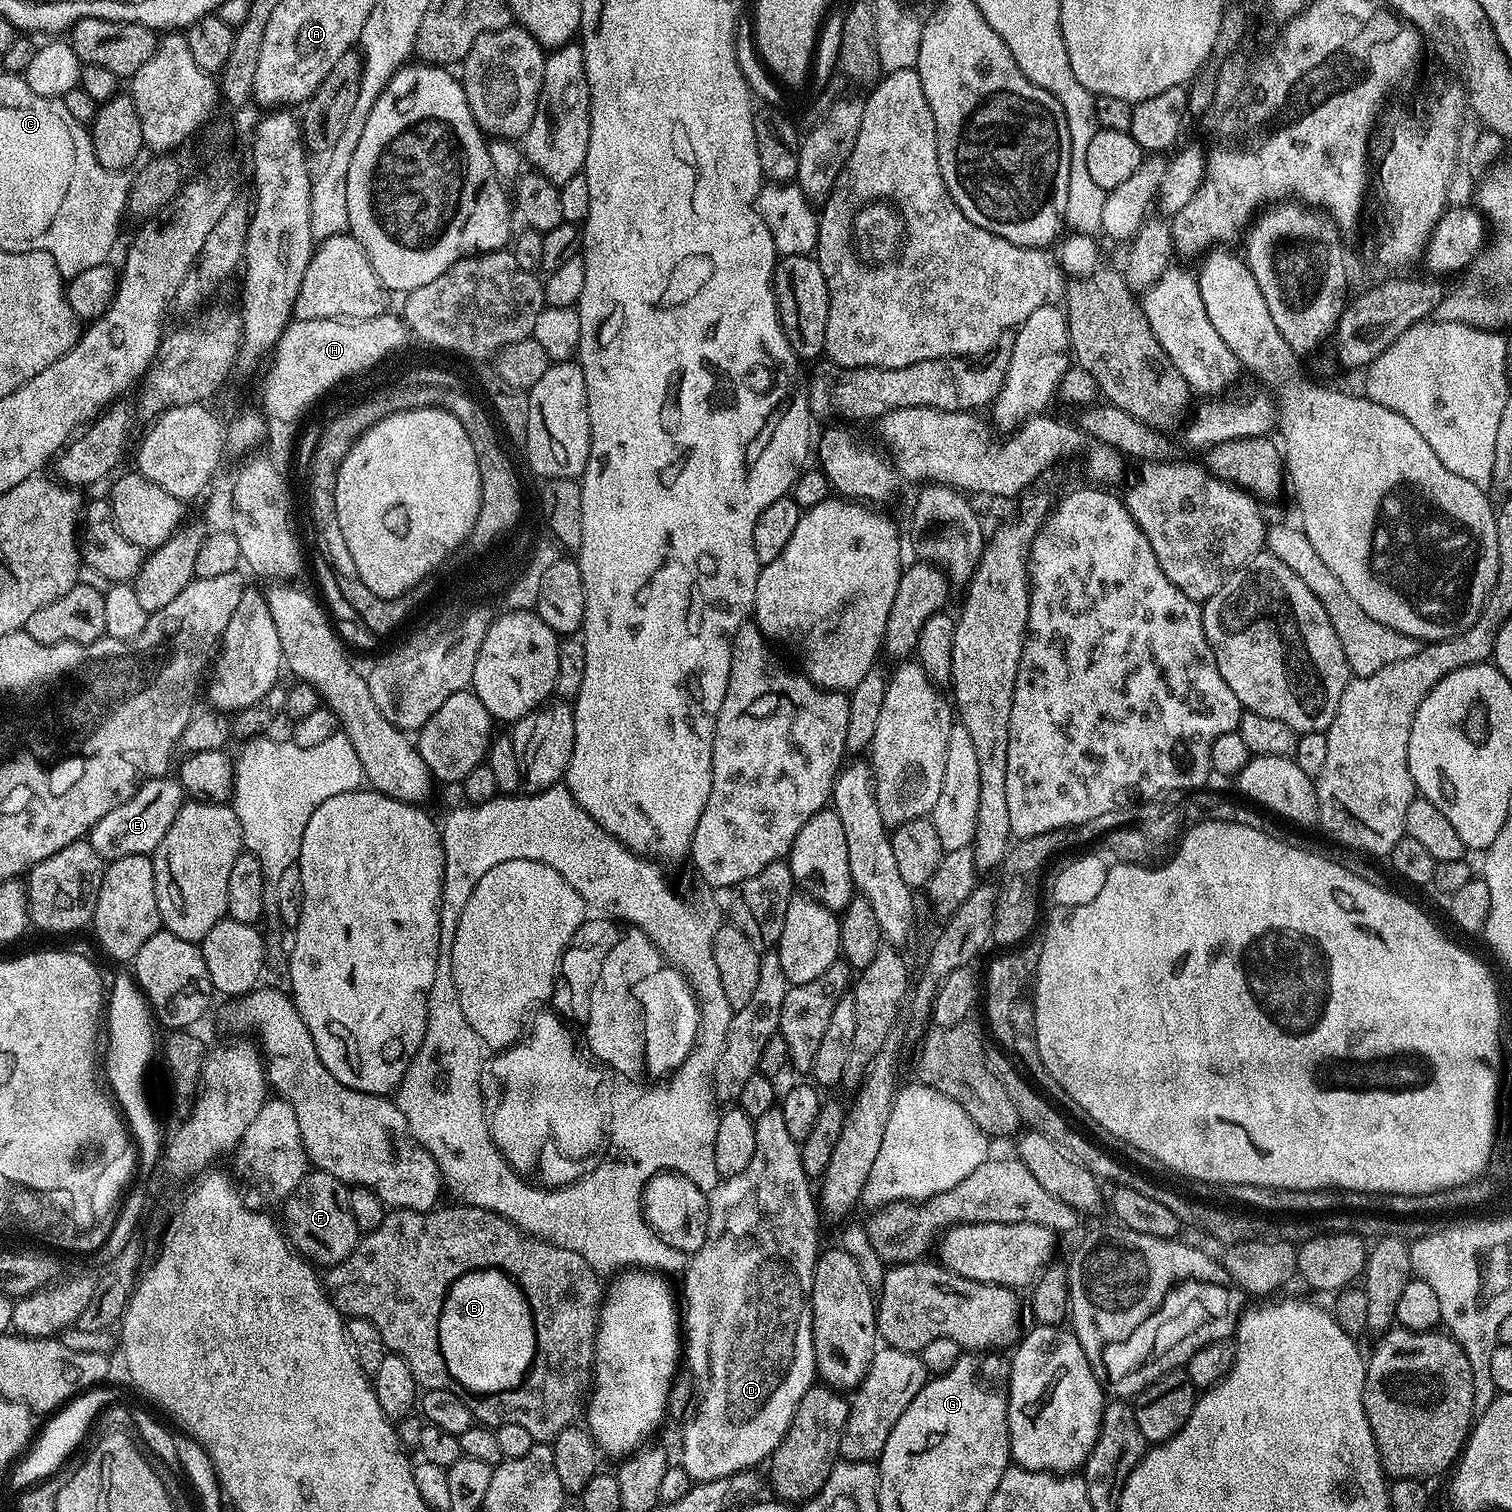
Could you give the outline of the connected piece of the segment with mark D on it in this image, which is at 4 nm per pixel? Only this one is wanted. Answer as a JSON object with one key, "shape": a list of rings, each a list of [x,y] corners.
{"shape":[[[778,1106],[766,1110],[761,1116],[755,1117],[756,1122],[756,1133],[754,1134],[754,1158],[750,1158],[750,1162],[746,1166],[746,1170],[742,1170],[742,1174],[737,1176],[730,1176],[721,1179],[716,1185],[716,1189],[710,1193],[707,1193],[706,1209],[707,1209],[707,1221],[705,1232],[705,1241],[702,1242],[700,1248],[697,1248],[690,1256],[687,1261],[686,1271],[683,1273],[684,1276],[684,1300],[682,1296],[682,1344],[686,1349],[686,1368],[687,1371],[691,1372],[695,1380],[695,1388],[700,1392],[704,1392],[704,1404],[703,1404],[703,1415],[696,1416],[696,1422],[692,1424],[692,1427],[688,1430],[688,1433],[682,1437],[682,1443],[684,1444],[680,1448],[680,1460],[679,1463],[686,1470],[686,1474],[690,1474],[693,1481],[699,1482],[701,1480],[717,1480],[719,1476],[729,1476],[735,1472],[743,1472],[745,1470],[755,1469],[756,1464],[763,1465],[765,1461],[771,1457],[772,1451],[776,1449],[777,1445],[780,1444],[780,1439],[784,1437],[786,1430],[792,1418],[794,1416],[794,1410],[798,1406],[798,1402],[802,1402],[802,1394],[806,1394],[806,1390],[810,1390],[813,1386],[814,1381],[817,1379],[818,1373],[816,1370],[816,1355],[814,1354],[814,1342],[812,1341],[812,1275],[816,1269],[816,1257],[821,1251],[822,1243],[820,1244],[820,1224],[816,1221],[818,1217],[818,1200],[814,1195],[814,1188],[810,1185],[810,1178],[802,1170],[802,1158],[800,1157],[800,1145],[794,1138],[790,1138],[790,1134],[786,1131],[786,1118],[782,1118],[782,1110]]]}

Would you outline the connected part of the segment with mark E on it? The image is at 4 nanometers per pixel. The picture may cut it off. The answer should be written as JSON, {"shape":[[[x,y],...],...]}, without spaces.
{"shape":[[[157,778],[143,781],[129,800],[122,802],[122,806],[110,810],[110,814],[106,814],[94,825],[90,833],[90,842],[100,857],[111,862],[123,856],[143,856],[155,852],[158,842],[164,837],[166,830],[170,828],[174,818],[179,814],[181,804],[185,803],[186,800],[186,793],[180,787],[179,779],[168,779]]]}

